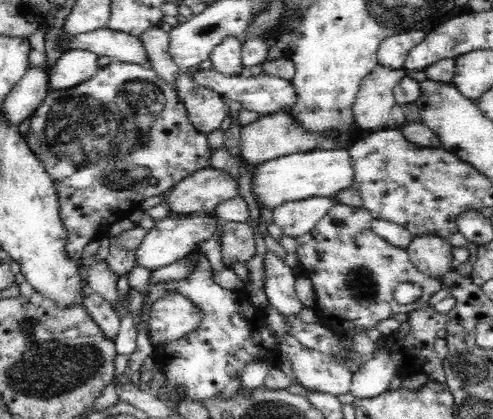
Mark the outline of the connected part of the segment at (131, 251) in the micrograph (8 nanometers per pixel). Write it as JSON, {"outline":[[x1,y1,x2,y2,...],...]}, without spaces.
{"outline":[[135,225,133,228,123,231,110,239,107,266,117,274,117,277,129,274,135,266,135,249,141,245,147,231]]}

